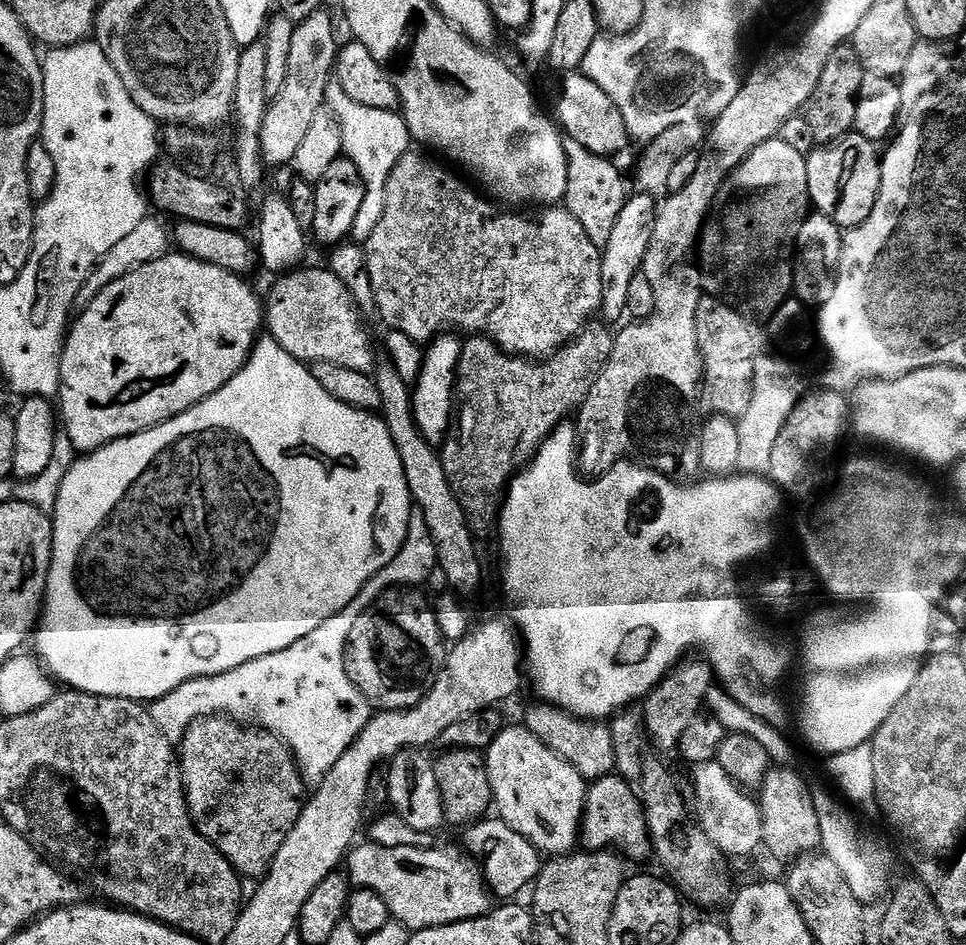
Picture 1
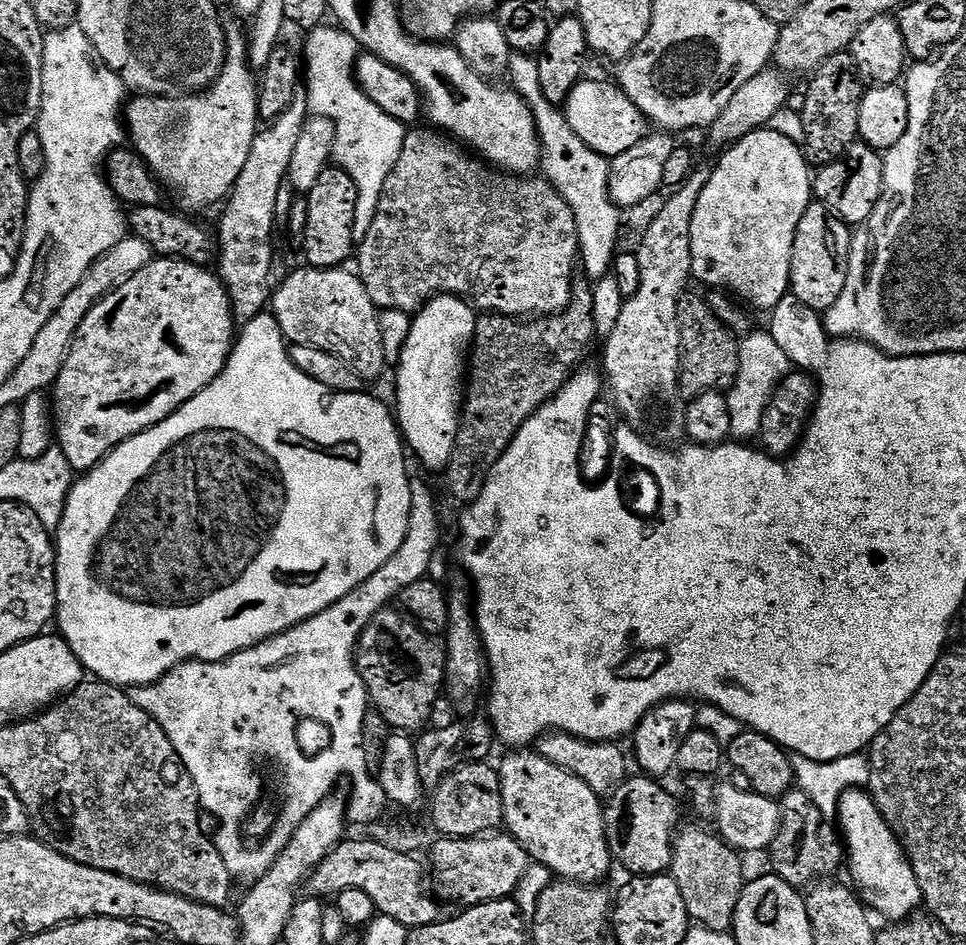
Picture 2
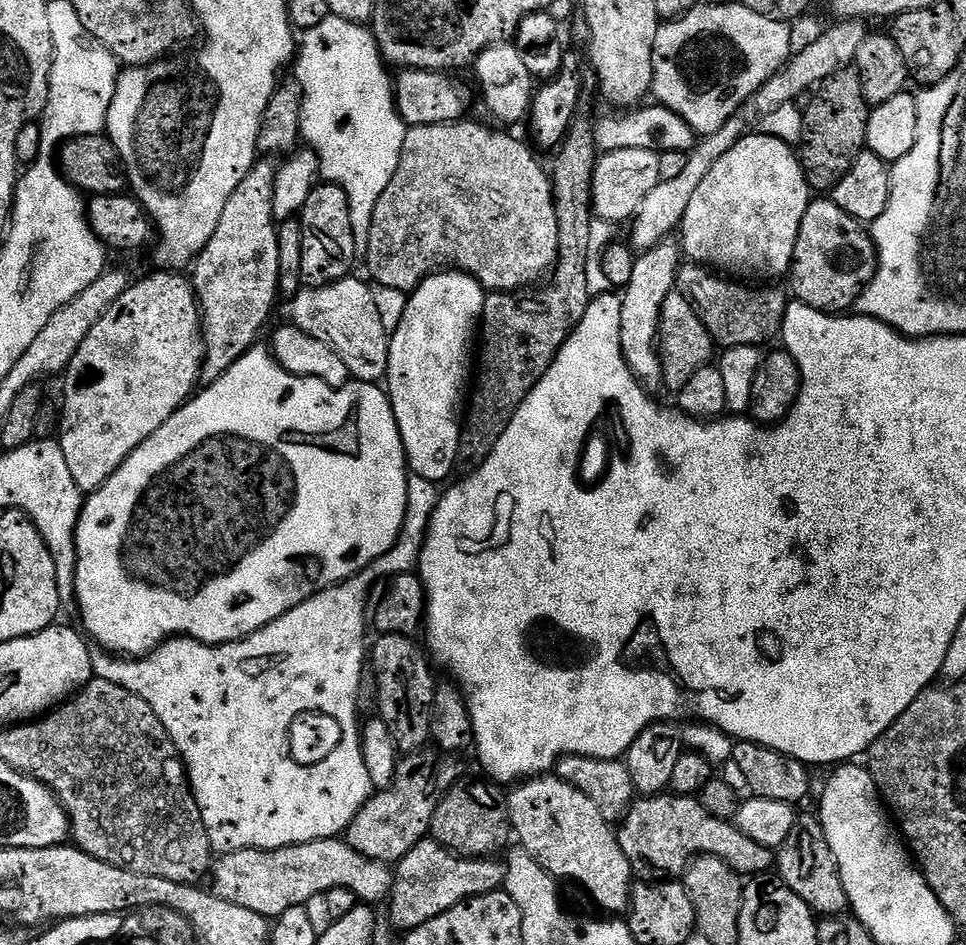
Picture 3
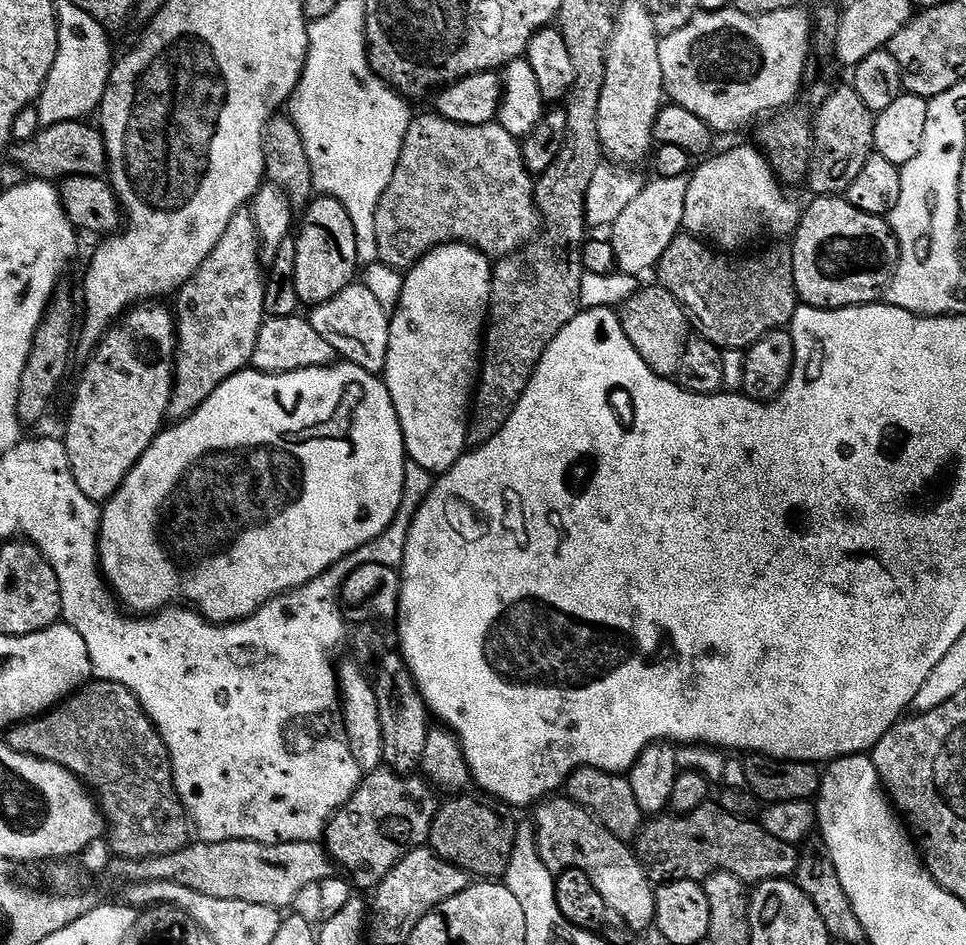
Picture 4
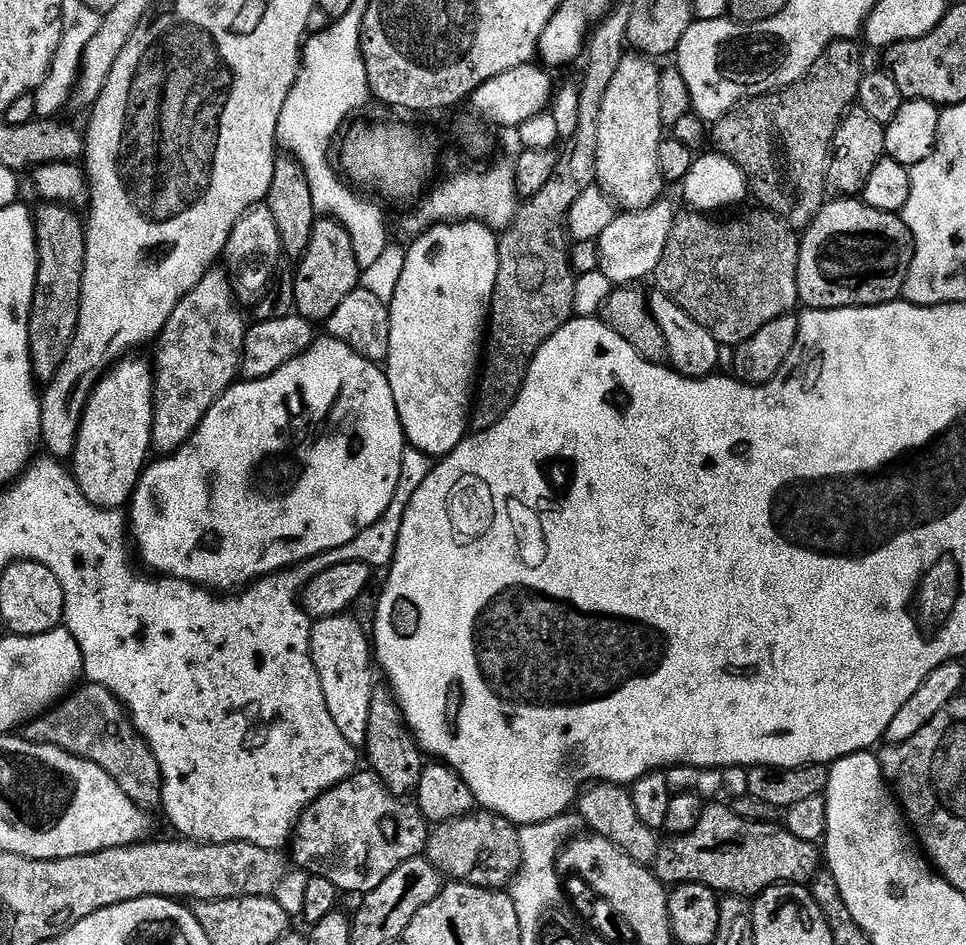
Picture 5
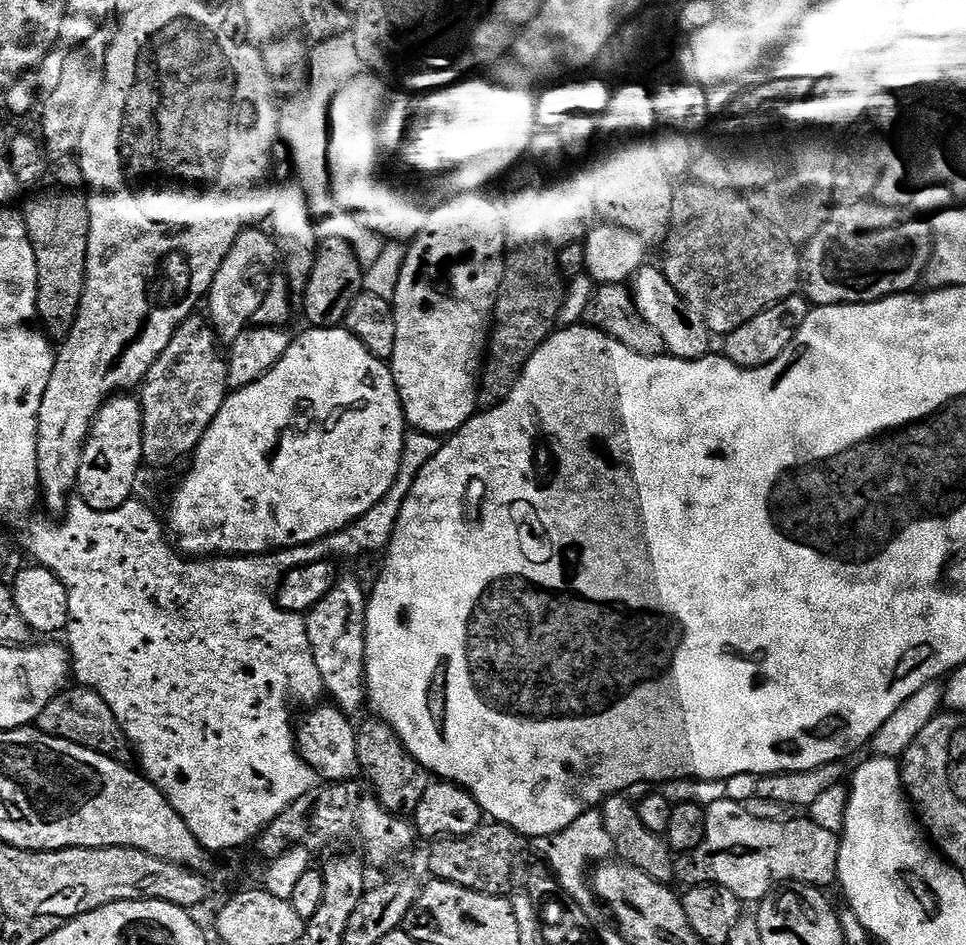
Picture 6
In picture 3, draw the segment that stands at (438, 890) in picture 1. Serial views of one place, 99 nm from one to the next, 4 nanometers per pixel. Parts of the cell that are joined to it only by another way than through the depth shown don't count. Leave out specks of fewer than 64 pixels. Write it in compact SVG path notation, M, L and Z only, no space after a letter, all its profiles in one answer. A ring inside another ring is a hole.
M333 838L315 840L309 844L295 844L278 850L251 848L223 853L210 869L210 891L212 895L226 902L234 902L234 906L246 906L246 910L254 910L254 914L275 918L286 914L290 906L304 906L310 902L310 898L325 895L335 888L350 890L356 895L357 901L369 906L380 906L380 903L383 905L392 895L393 875L393 869L389 865L358 854L358 850L348 845L347 839Z

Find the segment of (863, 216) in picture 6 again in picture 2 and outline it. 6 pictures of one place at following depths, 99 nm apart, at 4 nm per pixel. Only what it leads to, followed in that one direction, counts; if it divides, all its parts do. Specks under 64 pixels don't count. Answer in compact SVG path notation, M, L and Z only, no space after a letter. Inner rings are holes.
M813 202L806 214L802 214L802 222L798 222L798 234L794 238L791 295L821 314L834 306L834 302L838 302L838 294L842 294L846 286L852 238L849 225L835 216L826 205Z

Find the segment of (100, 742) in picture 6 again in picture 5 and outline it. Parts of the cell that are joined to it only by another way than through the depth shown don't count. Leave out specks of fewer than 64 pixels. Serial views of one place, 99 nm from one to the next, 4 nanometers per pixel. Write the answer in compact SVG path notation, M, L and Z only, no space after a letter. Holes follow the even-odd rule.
M91 682L77 687L71 694L65 696L59 704L49 708L47 712L43 712L35 720L30 720L23 725L22 735L29 742L58 746L70 754L81 756L98 766L102 766L102 770L106 770L115 778L118 786L122 786L122 790L126 790L128 797L145 810L152 810L155 804L157 807L161 803L164 779L162 778L162 770L158 766L158 758L154 758L150 746L144 741L140 731L133 726L132 719L129 718L128 711L124 709L123 702L108 688Z

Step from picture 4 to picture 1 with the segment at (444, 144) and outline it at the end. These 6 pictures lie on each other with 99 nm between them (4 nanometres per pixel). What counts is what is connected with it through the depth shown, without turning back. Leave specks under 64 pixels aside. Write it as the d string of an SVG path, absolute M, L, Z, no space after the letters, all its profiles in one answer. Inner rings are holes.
M415 150L405 152L403 158L393 166L388 175L388 181L384 187L382 218L378 218L378 226L374 226L374 234L370 234L370 238L363 241L362 247L364 261L368 267L368 278L373 294L376 295L376 312L384 319L385 329L406 334L406 338L417 342L428 342L445 330L455 330L460 334L486 336L489 340L493 340L502 351L514 356L525 358L551 356L573 339L593 319L592 315L600 312L600 299L604 296L600 274L601 249L588 237L586 230L582 230L582 222L578 222L578 218L574 218L574 214L570 214L567 206L541 207L537 211L540 213L531 220L528 216L519 216L516 213L519 211L501 210L491 199L481 195L471 183L463 184L455 176L457 173L451 167L440 164L435 164L434 161L419 156Z

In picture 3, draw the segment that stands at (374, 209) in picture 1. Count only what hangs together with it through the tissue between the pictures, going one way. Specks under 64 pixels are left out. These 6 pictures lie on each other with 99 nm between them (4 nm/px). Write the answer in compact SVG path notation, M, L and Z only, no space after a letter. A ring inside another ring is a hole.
M330 15L326 22L303 33L294 60L294 79L302 86L302 114L300 135L303 143L315 152L320 163L320 176L327 183L342 186L350 202L350 226L354 230L357 253L364 253L370 238L370 222L374 218L374 206L382 198L382 190L390 186L394 170L398 170L398 158L402 154L402 142L409 125L405 124L396 109L394 84L384 73L386 61L380 55L376 37L364 24L356 24L341 16Z

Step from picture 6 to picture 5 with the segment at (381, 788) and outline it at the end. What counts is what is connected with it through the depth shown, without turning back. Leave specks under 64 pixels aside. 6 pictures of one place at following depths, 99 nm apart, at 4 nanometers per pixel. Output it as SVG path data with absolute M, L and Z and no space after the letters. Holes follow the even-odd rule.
M373 687L372 697L370 698L370 726L366 730L366 760L369 760L371 771L375 772L376 777L383 782L395 796L411 797L416 791L418 782L422 778L422 770L426 763L425 753L422 751L419 744L416 743L416 737L412 731L408 729L406 718L402 714L400 704L396 701L396 695L387 687Z

